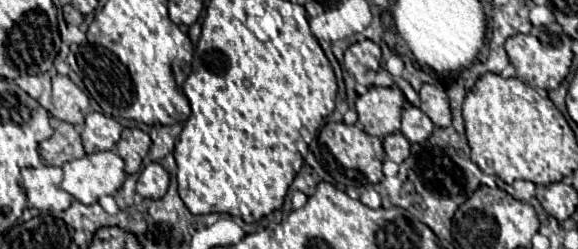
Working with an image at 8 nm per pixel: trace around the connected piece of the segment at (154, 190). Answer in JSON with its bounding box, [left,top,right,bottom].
[137,162,169,198]

